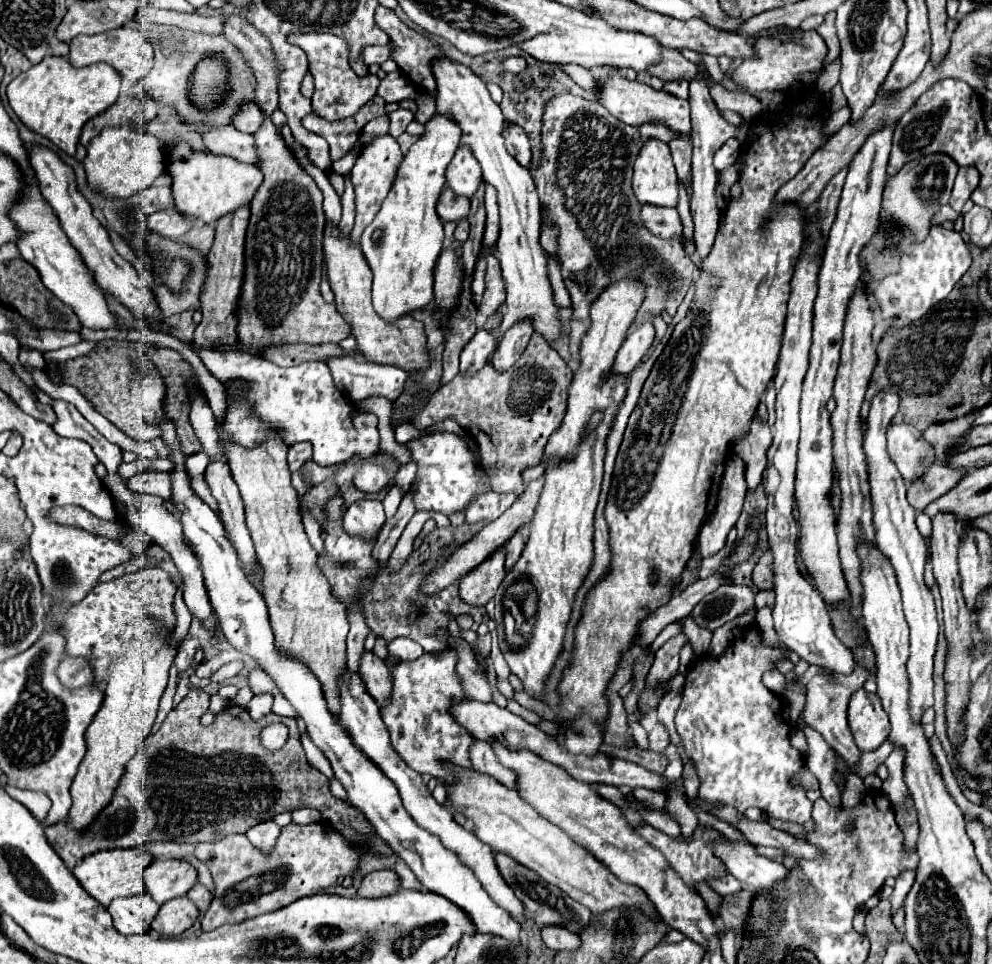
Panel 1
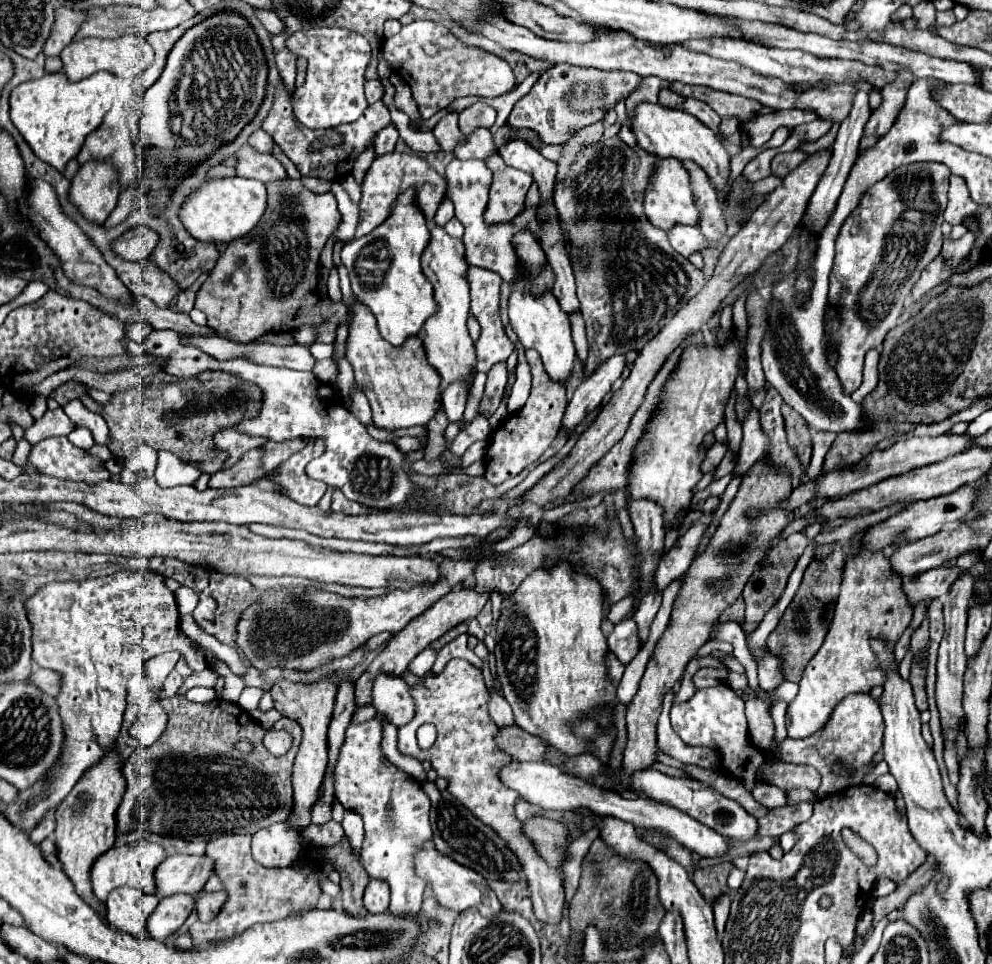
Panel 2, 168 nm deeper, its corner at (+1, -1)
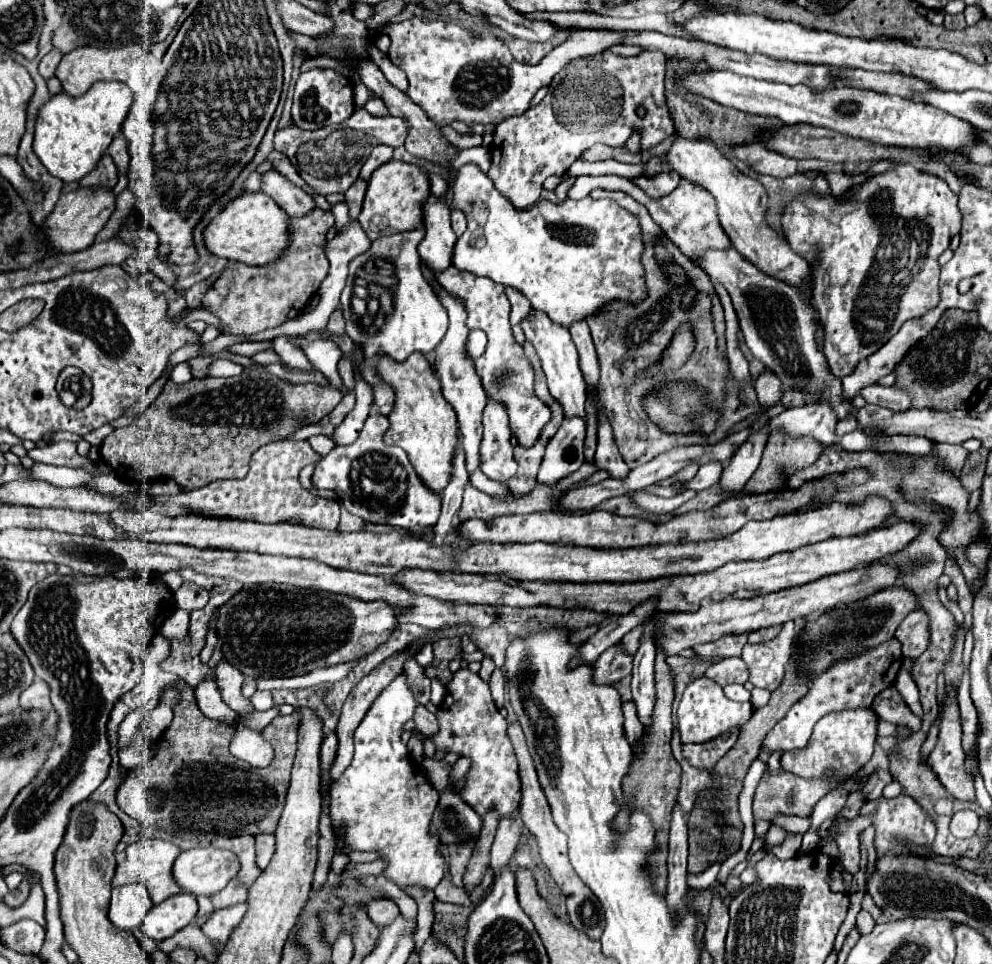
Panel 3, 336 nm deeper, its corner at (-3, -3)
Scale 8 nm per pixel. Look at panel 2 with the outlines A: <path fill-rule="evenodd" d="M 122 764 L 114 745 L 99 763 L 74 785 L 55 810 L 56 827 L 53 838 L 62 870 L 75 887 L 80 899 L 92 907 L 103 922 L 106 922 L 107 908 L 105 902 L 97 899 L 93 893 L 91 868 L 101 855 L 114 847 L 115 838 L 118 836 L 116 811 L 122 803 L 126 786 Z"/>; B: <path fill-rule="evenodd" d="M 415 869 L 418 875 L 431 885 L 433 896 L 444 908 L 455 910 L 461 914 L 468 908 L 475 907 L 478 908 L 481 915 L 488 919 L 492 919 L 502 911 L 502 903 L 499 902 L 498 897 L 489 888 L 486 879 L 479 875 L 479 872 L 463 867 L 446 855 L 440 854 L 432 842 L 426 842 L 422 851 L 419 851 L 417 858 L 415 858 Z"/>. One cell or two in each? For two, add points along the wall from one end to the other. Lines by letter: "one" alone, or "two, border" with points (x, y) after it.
A: one
B: one

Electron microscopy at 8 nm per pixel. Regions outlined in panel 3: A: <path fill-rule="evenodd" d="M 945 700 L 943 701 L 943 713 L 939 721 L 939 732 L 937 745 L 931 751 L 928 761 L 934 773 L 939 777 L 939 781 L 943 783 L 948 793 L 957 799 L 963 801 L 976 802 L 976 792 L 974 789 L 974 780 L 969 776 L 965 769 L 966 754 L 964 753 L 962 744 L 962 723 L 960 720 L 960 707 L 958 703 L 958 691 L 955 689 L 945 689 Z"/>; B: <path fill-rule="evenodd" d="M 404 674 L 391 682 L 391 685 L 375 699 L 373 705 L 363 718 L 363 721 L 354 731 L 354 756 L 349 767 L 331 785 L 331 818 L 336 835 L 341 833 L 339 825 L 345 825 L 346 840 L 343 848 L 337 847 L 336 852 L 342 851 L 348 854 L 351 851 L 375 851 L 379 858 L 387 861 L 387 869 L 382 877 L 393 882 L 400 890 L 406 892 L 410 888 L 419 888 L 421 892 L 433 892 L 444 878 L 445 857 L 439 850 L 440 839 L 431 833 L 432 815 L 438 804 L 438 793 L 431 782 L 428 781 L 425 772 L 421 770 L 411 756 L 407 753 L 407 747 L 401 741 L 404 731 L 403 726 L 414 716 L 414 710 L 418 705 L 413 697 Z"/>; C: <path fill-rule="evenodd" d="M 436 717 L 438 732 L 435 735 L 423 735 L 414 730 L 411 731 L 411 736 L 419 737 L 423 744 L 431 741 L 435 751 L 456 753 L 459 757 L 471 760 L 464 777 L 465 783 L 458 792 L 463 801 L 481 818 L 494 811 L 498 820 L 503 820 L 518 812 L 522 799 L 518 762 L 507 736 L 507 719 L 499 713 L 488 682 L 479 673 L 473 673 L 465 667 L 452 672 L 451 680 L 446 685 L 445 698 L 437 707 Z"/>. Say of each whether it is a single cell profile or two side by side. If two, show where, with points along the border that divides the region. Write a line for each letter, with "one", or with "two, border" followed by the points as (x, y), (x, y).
A: one
B: one
C: one

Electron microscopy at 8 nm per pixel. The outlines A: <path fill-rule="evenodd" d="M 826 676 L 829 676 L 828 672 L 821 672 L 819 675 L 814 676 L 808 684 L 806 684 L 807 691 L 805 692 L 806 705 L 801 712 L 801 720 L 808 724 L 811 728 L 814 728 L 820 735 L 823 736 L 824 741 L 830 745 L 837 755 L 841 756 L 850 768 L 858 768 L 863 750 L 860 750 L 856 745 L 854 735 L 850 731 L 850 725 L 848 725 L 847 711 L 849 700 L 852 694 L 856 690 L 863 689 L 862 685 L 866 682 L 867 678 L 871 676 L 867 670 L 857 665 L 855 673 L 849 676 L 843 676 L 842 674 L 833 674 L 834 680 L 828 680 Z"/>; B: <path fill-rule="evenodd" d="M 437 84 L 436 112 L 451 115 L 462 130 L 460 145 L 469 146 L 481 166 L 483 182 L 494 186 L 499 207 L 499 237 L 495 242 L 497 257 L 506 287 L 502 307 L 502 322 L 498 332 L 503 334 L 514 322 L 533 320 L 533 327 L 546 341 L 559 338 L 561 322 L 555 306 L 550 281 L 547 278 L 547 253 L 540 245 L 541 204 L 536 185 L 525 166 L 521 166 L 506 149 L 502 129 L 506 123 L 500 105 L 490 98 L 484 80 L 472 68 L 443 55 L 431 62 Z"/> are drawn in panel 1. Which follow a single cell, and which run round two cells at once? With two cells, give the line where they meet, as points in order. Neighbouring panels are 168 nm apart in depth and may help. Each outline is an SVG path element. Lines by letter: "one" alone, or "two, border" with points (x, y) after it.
A: one
B: one

